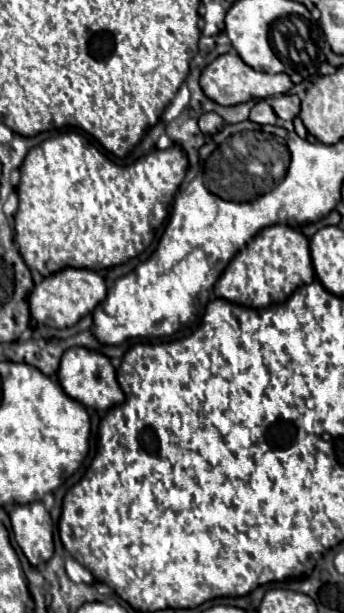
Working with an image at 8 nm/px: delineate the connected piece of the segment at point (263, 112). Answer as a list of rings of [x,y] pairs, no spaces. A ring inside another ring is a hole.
[[[258,101],[258,103],[250,109],[250,121],[260,123],[260,125],[274,125],[274,123],[278,123],[278,117],[276,117],[276,113],[272,111],[272,107],[270,107],[268,101]]]

